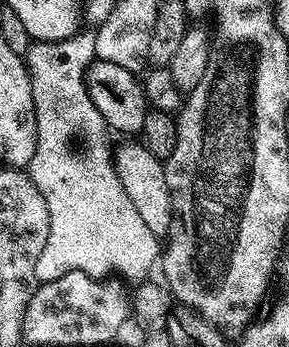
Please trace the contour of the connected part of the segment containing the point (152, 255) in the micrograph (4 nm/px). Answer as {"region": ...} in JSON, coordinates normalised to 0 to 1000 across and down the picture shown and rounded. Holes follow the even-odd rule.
{"region":[[[277,84],[273,95],[208,121],[159,115],[111,118],[87,159],[93,196],[107,219],[114,265],[114,311],[121,314],[121,366],[128,369],[128,427],[114,438],[114,461],[100,499],[114,530],[156,565],[156,588],[170,599],[170,692],[156,715],[142,715],[142,738],[128,749],[121,798],[138,816],[180,813],[225,784],[277,778],[325,801],[394,793],[405,778],[429,804],[457,801],[478,818],[512,798],[522,775],[540,775],[557,744],[554,677],[516,669],[502,634],[474,622],[474,599],[426,550],[426,536],[398,501],[388,424],[370,424],[377,366],[367,346],[322,311],[322,288],[308,288],[301,262],[301,202],[329,164],[329,86]],[[287,398],[294,409],[273,432],[260,432],[260,403]]]}

